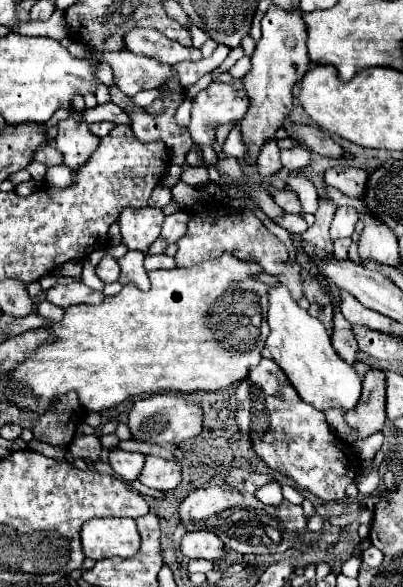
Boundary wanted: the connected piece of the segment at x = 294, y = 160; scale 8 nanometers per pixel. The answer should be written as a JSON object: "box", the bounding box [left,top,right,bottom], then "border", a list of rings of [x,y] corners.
{"box":[281,145,313,171],"border":[[[295,145],[289,151],[281,151],[281,163],[285,169],[289,171],[297,171],[297,169],[305,169],[313,163],[311,159],[311,151],[305,145]]]}

